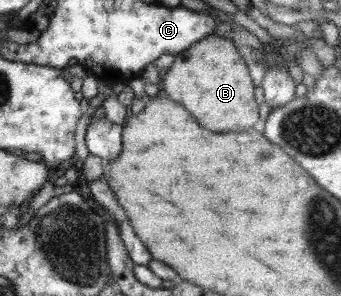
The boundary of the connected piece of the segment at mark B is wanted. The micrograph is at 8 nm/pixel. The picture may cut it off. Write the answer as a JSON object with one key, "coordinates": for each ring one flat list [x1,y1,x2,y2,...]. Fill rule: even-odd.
{"coordinates":[[213,33,191,45,185,52,178,53,171,67,162,73,159,88,171,100,187,105,187,109,191,109,191,113,195,113,195,117,199,117,207,129,215,129,215,133,237,131,241,127,249,129,259,121,259,111,253,97,255,85,249,77,243,56,230,37]]}

